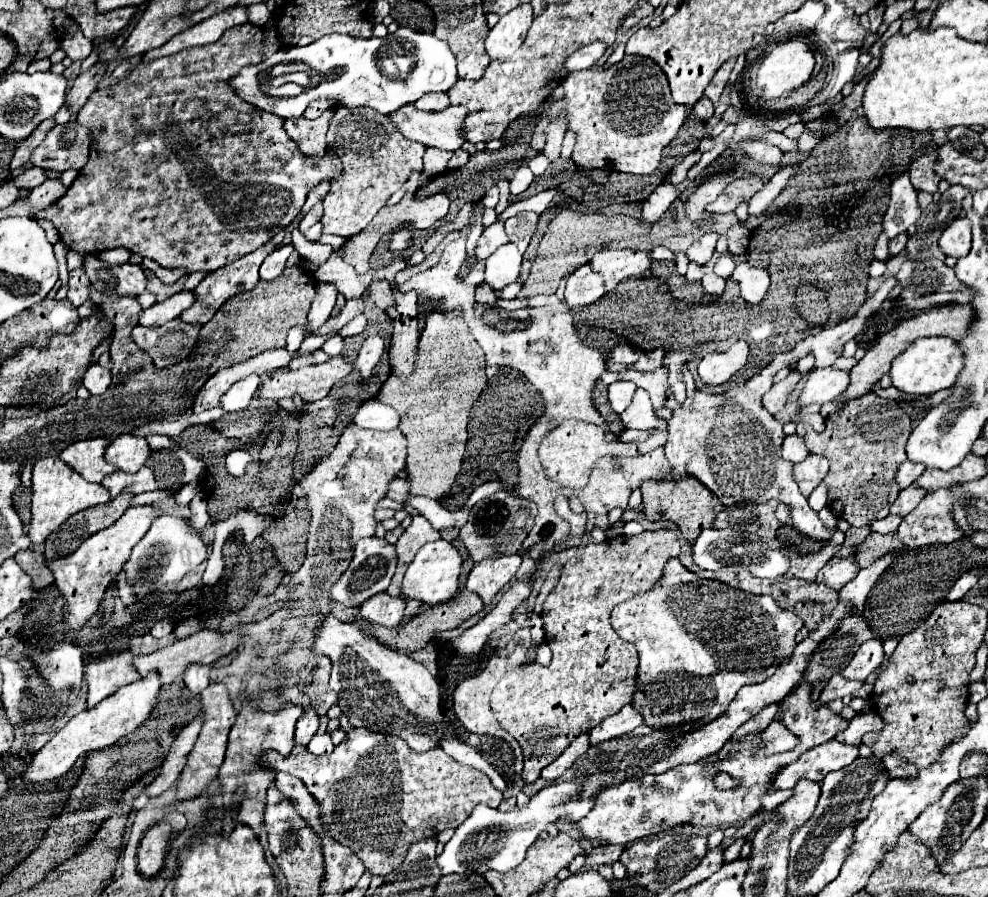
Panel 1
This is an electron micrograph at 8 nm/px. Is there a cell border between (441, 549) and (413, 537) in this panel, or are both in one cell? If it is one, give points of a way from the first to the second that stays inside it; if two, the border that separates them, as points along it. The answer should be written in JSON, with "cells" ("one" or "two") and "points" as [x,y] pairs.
{"cells":"two","points":[[401,597],[406,570],[420,551],[420,548],[441,539]]}

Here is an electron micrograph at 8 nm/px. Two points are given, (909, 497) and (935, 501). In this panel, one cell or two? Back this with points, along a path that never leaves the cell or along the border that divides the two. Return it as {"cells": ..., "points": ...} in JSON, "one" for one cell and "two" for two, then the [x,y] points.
{"cells":"two","points":[[904,517],[918,506],[927,493]]}

